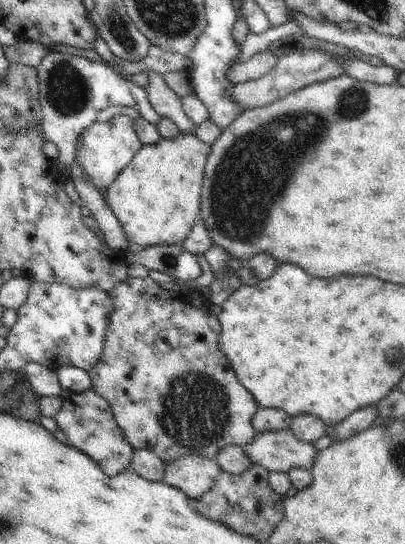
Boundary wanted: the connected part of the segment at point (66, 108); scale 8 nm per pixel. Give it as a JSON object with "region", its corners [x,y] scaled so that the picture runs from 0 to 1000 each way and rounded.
{"region":[[[116,96],[89,129],[94,131],[96,182],[109,211],[101,233],[104,256],[111,261],[128,259],[141,267],[146,285],[141,285],[136,300],[148,322],[156,318],[173,320],[173,307],[183,301],[193,250],[212,233],[237,222],[244,204],[254,204],[254,200],[264,200],[274,193],[299,193],[299,197],[338,200],[348,213],[383,230],[395,217],[395,211],[368,195],[348,160],[311,145],[284,121],[254,110],[225,112],[225,108],[158,96]]]}

